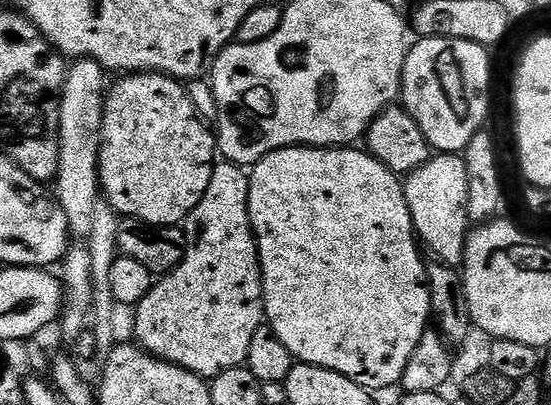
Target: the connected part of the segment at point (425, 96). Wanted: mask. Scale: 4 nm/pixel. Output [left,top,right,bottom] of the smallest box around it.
[400,37,490,155]

